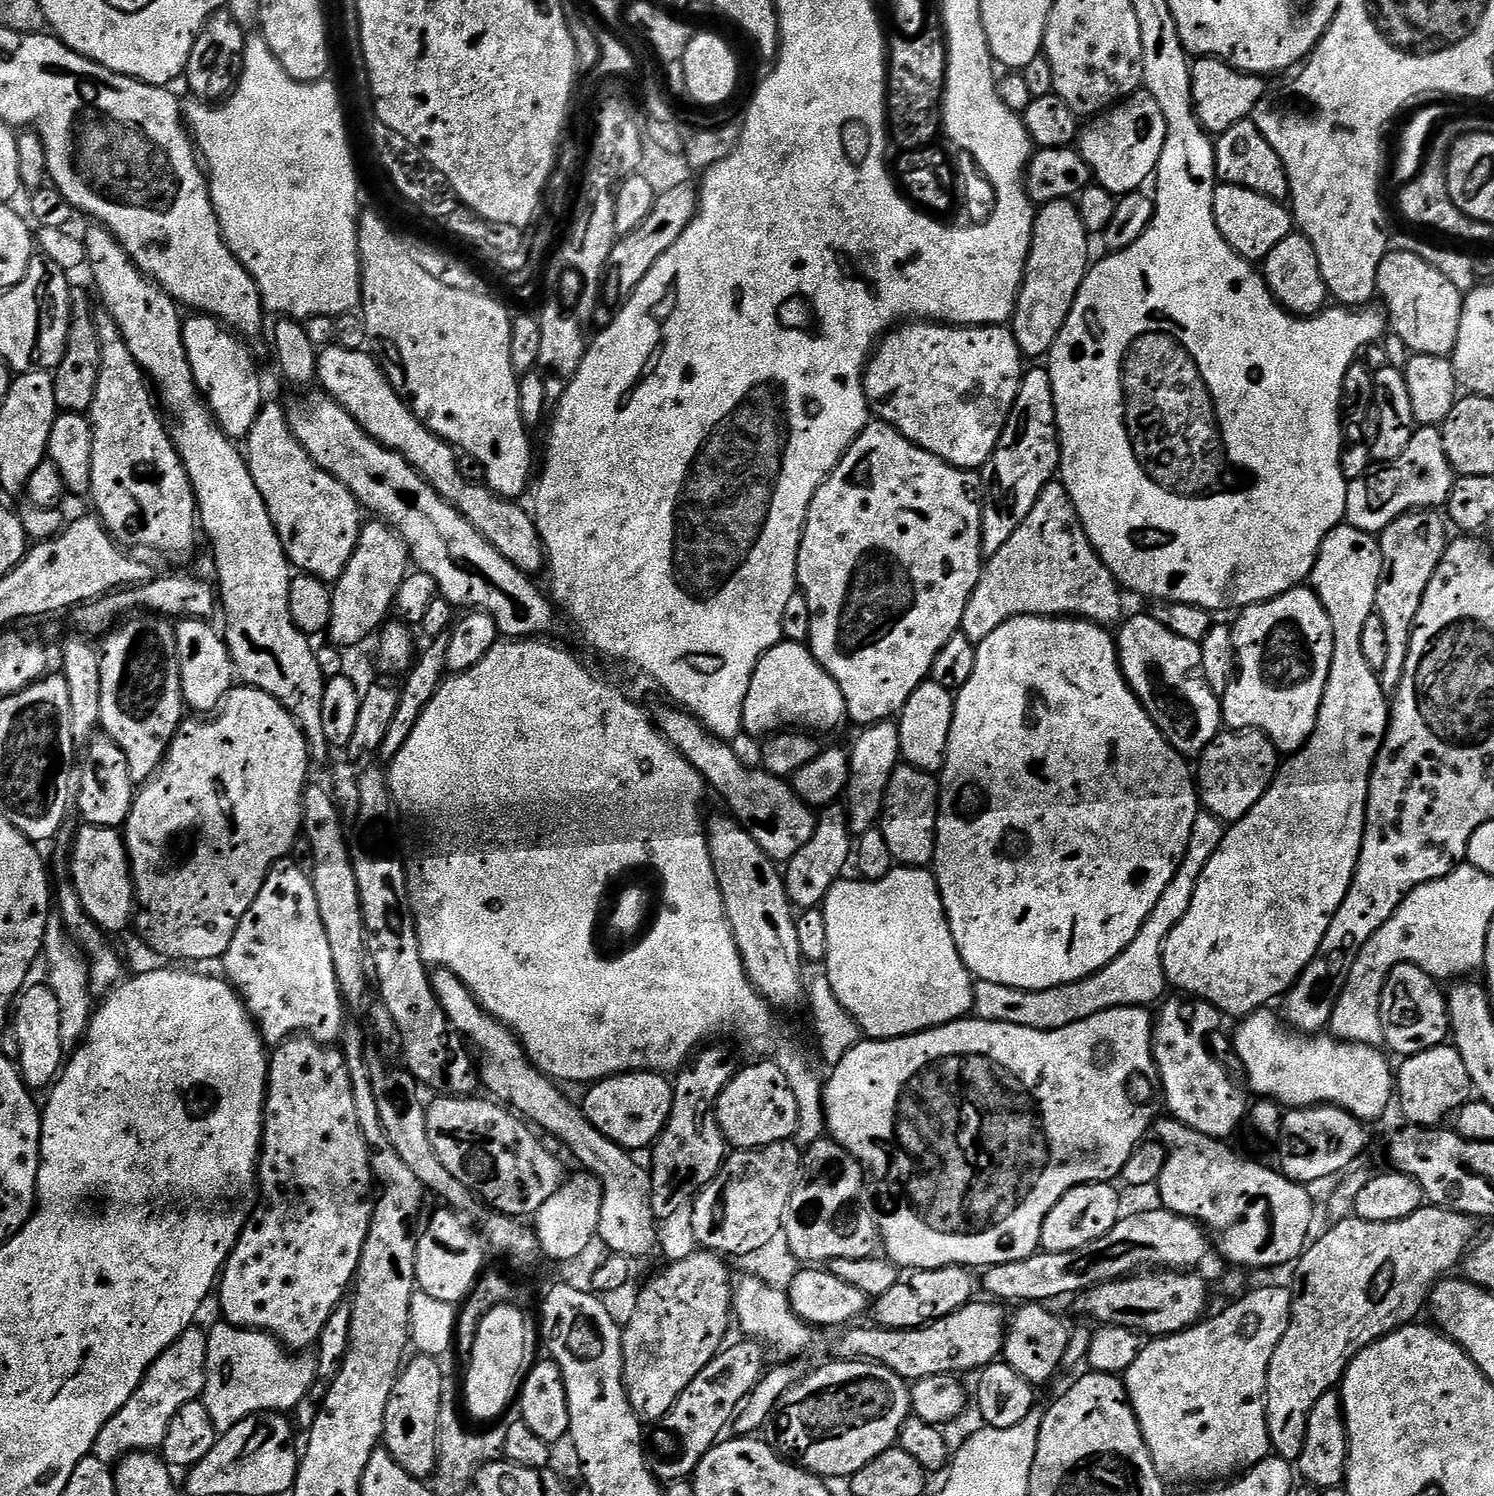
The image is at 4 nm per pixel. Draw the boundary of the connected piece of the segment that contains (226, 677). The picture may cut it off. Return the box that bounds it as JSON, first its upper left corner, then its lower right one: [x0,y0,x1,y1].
[175,618,234,713]

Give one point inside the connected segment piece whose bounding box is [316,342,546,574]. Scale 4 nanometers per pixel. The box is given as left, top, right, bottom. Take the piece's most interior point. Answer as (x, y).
(353, 378)

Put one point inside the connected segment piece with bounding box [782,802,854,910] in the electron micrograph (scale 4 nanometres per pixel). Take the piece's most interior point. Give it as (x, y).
(811, 873)

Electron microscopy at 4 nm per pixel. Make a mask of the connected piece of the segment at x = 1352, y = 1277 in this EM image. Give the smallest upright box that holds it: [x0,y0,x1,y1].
[1268,1206,1478,1461]

